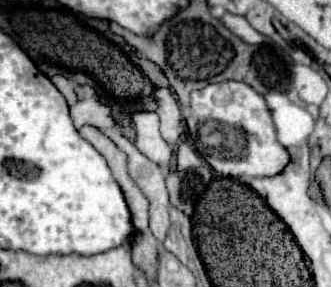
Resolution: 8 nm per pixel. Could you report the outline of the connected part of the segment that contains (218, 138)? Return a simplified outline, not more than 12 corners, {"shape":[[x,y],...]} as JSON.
{"shape":[[247,83],[191,93],[187,127],[223,177],[273,177],[289,151]]}

